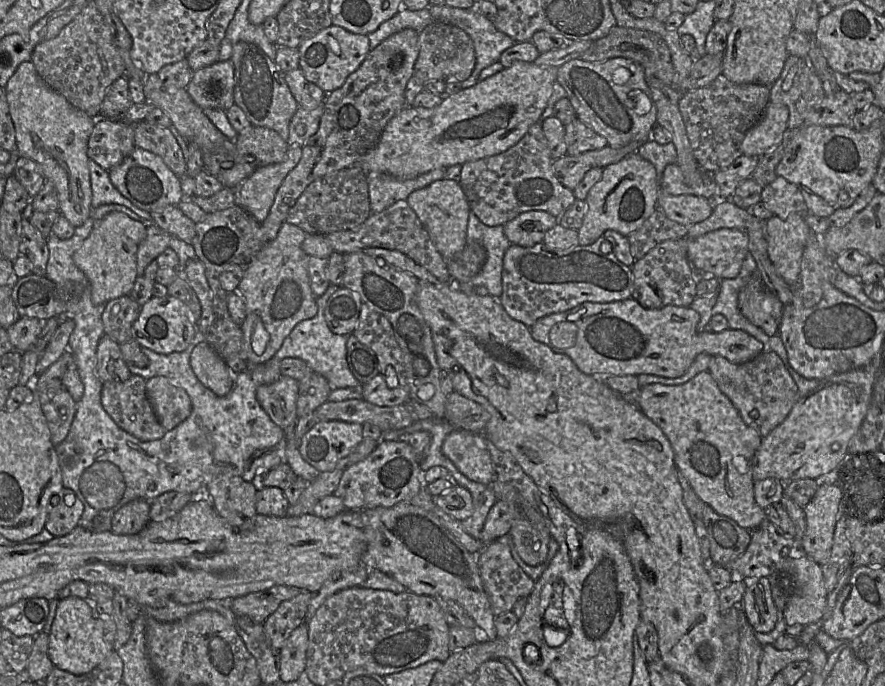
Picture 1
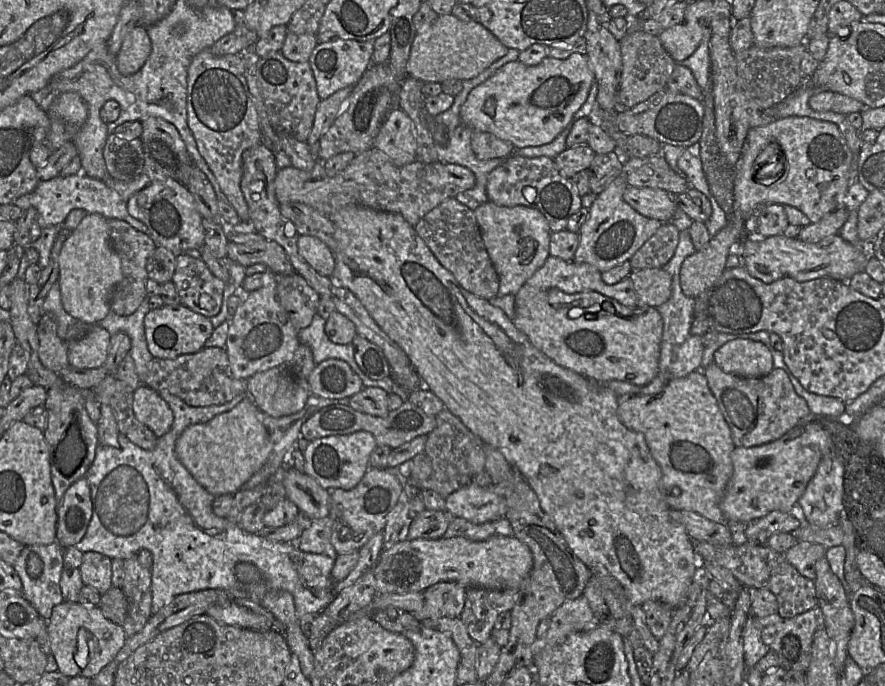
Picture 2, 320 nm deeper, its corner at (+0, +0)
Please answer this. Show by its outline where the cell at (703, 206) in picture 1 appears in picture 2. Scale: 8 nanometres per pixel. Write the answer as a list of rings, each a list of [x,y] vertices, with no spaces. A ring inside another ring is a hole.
[[[628,186],[623,199],[641,215],[662,223],[670,221],[678,208],[676,198],[662,189]]]

